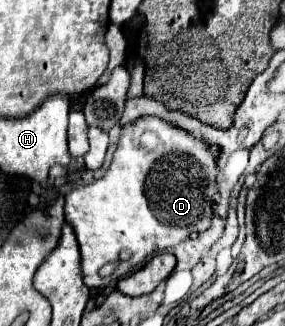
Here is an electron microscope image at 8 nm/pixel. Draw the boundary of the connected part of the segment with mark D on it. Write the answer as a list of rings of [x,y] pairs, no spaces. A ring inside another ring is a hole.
[[[139,117],[139,119],[135,119],[135,121],[127,123],[127,125],[123,125],[123,129],[121,129],[121,139],[119,139],[119,143],[117,143],[117,151],[115,151],[115,155],[113,155],[113,161],[111,161],[107,173],[105,173],[101,179],[89,183],[89,185],[83,185],[83,187],[75,187],[75,189],[71,189],[71,191],[65,195],[65,219],[67,219],[67,223],[73,225],[75,235],[77,235],[77,241],[79,241],[79,249],[81,249],[81,275],[83,275],[85,285],[87,285],[87,287],[107,287],[111,281],[117,281],[117,279],[121,279],[123,275],[127,275],[129,269],[137,267],[137,265],[139,265],[141,261],[145,261],[151,253],[157,253],[157,251],[175,247],[175,245],[179,245],[181,241],[185,241],[185,239],[187,239],[189,235],[193,235],[193,233],[203,233],[203,231],[207,231],[209,225],[211,225],[211,217],[213,217],[213,197],[215,197],[217,191],[219,191],[217,175],[219,175],[219,167],[217,167],[215,157],[211,155],[209,145],[207,145],[205,139],[195,137],[195,135],[191,135],[189,131],[185,131],[185,129],[181,129],[181,127],[175,127],[175,125],[171,125],[171,123],[167,123],[167,121],[159,119],[159,117]],[[121,249],[129,249],[129,251],[133,253],[131,259],[129,259],[127,263],[119,263],[119,267],[115,269],[115,273],[113,273],[111,277],[101,279],[99,273],[97,273],[99,267],[103,267],[107,261],[117,261]]]

